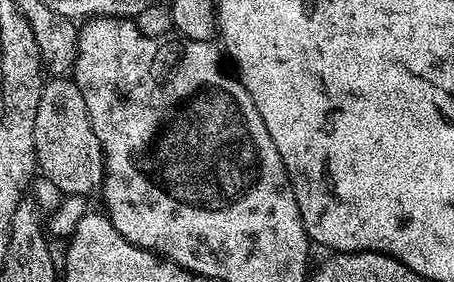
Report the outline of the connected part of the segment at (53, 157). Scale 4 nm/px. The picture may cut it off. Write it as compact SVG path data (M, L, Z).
M50 77L43 88L43 96L39 96L39 109L35 116L35 156L40 177L51 180L62 195L91 195L100 191L105 181L105 153L99 144L99 136L91 126L87 116L87 104L83 104L83 92L79 92L77 83L68 77Z

